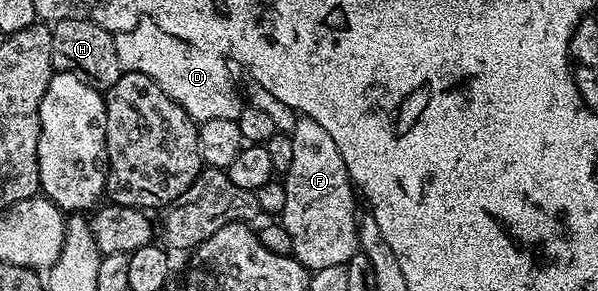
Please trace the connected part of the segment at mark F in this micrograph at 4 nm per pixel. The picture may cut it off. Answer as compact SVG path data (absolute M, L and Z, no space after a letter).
M308 118L298 119L298 124L291 128L291 135L293 138L292 149L294 150L294 157L291 161L291 168L288 172L284 173L283 183L287 190L287 203L283 206L279 222L287 230L287 234L291 234L291 246L293 247L292 257L298 260L299 263L310 270L316 270L323 266L339 266L340 264L348 265L351 257L359 251L357 243L357 221L359 219L359 211L357 212L357 200L359 204L359 196L355 191L353 182L349 178L349 171L343 162L343 154L339 154L339 146L335 146L335 141L331 139L331 134L327 134L327 130L323 130L323 126L319 126L319 122Z

